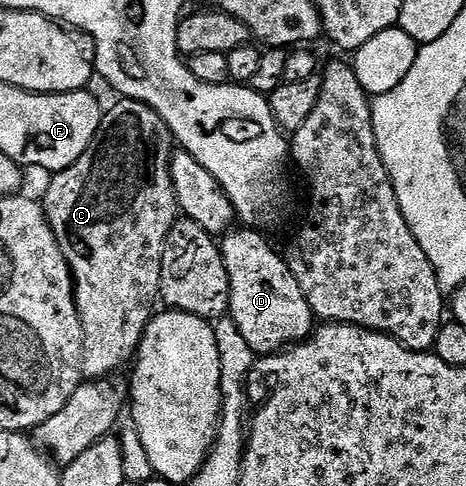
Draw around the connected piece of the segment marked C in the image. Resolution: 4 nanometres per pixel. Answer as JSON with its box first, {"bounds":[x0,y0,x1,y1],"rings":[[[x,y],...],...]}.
{"bounds":[41,99,180,379],"rings":[[[119,99],[116,102],[112,109],[108,108],[104,112],[101,127],[97,131],[93,143],[89,143],[85,155],[81,155],[81,159],[77,159],[77,163],[73,163],[69,168],[54,174],[50,178],[51,182],[47,185],[47,194],[41,197],[43,210],[49,219],[49,227],[55,232],[55,238],[59,241],[61,251],[71,268],[71,277],[75,281],[75,302],[77,303],[77,311],[81,315],[81,327],[83,328],[83,371],[91,379],[107,379],[115,375],[111,373],[117,372],[118,369],[125,368],[124,370],[126,370],[138,354],[145,327],[155,316],[157,306],[161,301],[159,296],[161,259],[165,255],[165,243],[169,231],[175,225],[177,214],[180,212],[179,200],[175,197],[175,188],[171,178],[173,138],[165,119],[161,119],[161,115],[157,115],[157,111],[153,111],[148,105],[140,101]]]}

